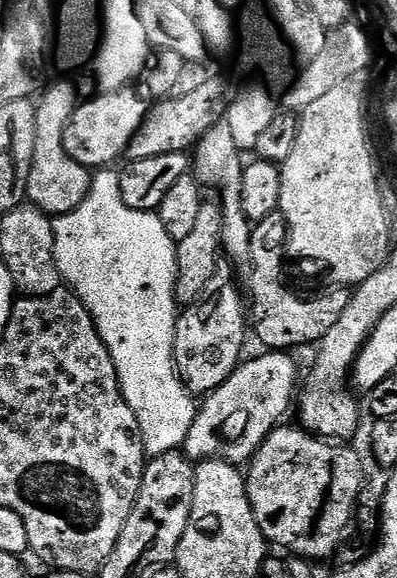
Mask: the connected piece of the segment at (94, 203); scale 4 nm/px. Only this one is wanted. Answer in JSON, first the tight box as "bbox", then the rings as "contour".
{"bbox":[53,168,199,458],"contour":[[[110,168],[99,169],[95,173],[98,175],[95,178],[93,175],[89,179],[85,198],[73,210],[70,210],[66,214],[59,214],[53,219],[54,255],[56,256],[58,271],[62,273],[62,282],[77,294],[80,301],[84,304],[84,308],[88,308],[88,312],[98,329],[98,335],[102,337],[104,344],[108,348],[108,352],[112,356],[112,364],[118,373],[124,400],[128,404],[128,408],[132,408],[132,412],[136,412],[136,424],[140,424],[140,436],[142,437],[144,448],[150,458],[155,458],[173,450],[181,451],[185,447],[186,437],[196,420],[199,408],[199,403],[196,401],[195,395],[186,389],[183,382],[179,380],[174,368],[174,329],[178,323],[178,314],[176,313],[176,309],[174,310],[174,306],[176,307],[174,281],[178,275],[178,269],[176,268],[178,248],[174,238],[168,236],[168,228],[164,228],[164,224],[159,220],[157,213],[128,208],[128,204],[122,202],[120,188],[118,187],[118,174],[112,171],[113,169]]]}

